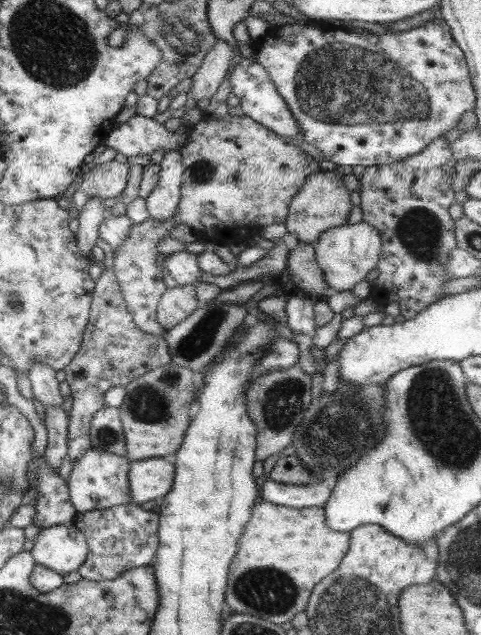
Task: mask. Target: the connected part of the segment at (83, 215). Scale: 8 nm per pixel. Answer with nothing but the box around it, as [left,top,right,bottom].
[76,197,110,265]

